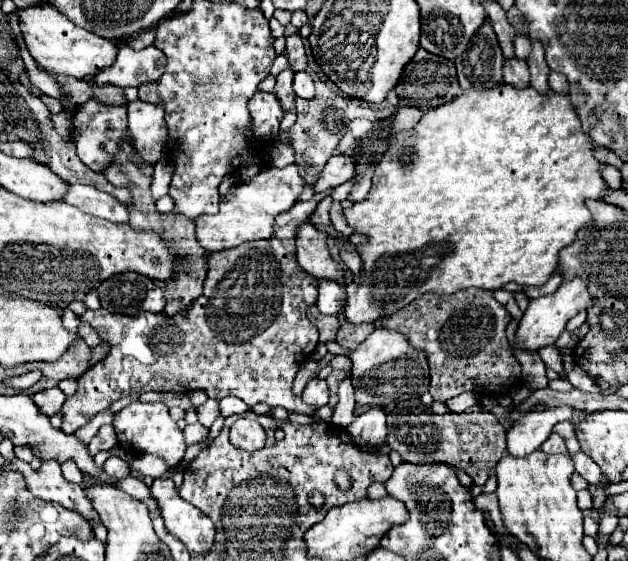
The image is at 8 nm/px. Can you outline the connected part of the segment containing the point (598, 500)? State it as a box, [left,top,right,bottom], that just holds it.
[588,485,606,511]

